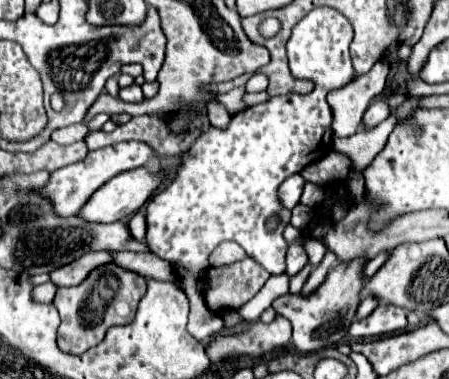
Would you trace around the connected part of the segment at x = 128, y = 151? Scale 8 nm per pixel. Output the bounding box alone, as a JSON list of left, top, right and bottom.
[39,142,153,216]

